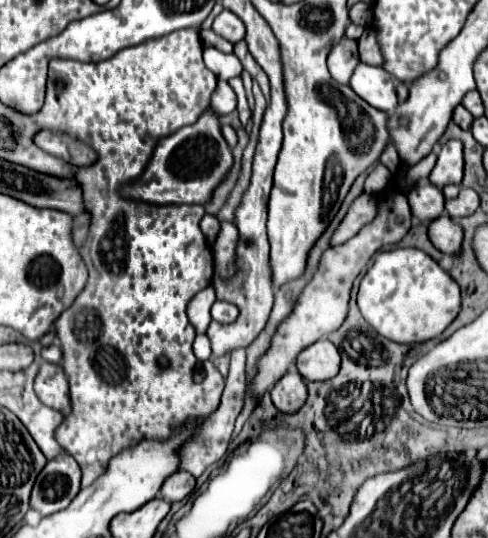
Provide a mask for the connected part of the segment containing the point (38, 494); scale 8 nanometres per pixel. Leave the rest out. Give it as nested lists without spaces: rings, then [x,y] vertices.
[[[62,451],[50,459],[38,473],[30,495],[30,507],[42,515],[52,515],[68,507],[68,503],[80,491],[80,467]]]

